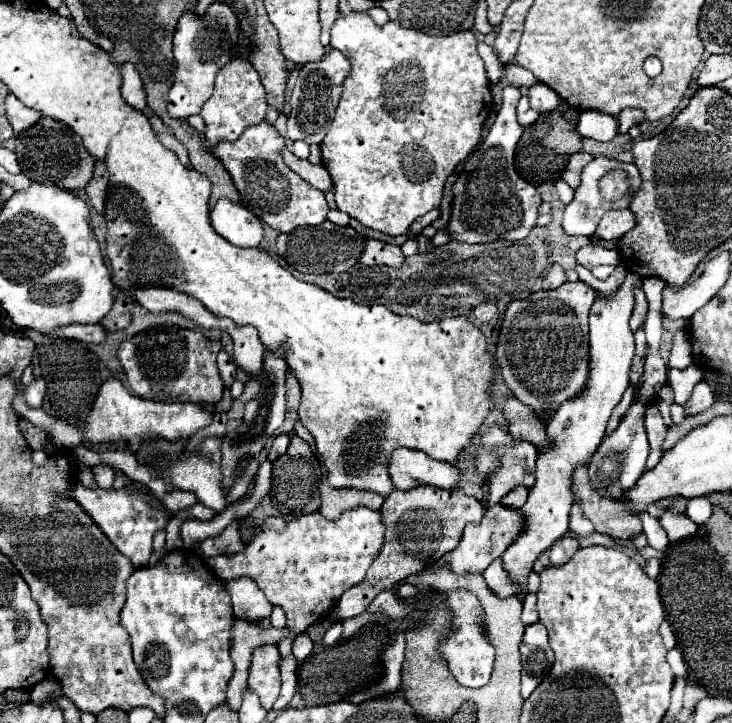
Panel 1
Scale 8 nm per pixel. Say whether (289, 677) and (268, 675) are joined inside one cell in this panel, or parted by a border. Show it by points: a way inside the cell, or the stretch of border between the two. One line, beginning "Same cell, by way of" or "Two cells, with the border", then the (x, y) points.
Two cells, with the border (272, 709), (273, 705), (275, 704), (275, 701), (277, 701), (277, 699), (279, 698), (281, 692), (282, 679), (280, 676), (280, 664)

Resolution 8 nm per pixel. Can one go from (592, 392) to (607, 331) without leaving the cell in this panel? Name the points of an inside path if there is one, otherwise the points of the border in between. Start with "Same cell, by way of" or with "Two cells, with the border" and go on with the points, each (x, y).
Same cell, by way of (604, 363)

